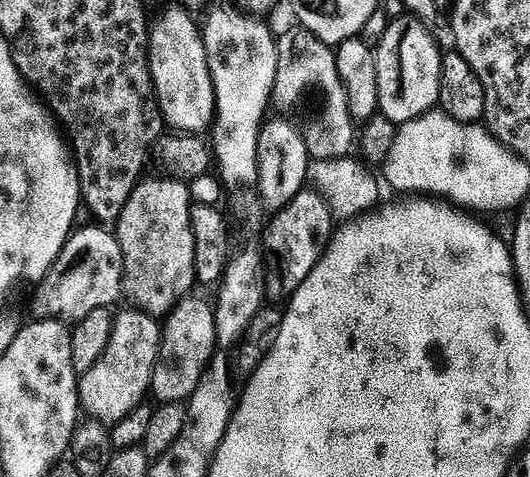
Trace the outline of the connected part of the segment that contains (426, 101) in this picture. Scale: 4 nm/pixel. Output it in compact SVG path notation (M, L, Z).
M398 17L376 44L378 109L393 125L401 125L439 106L442 56L430 31L418 19Z

